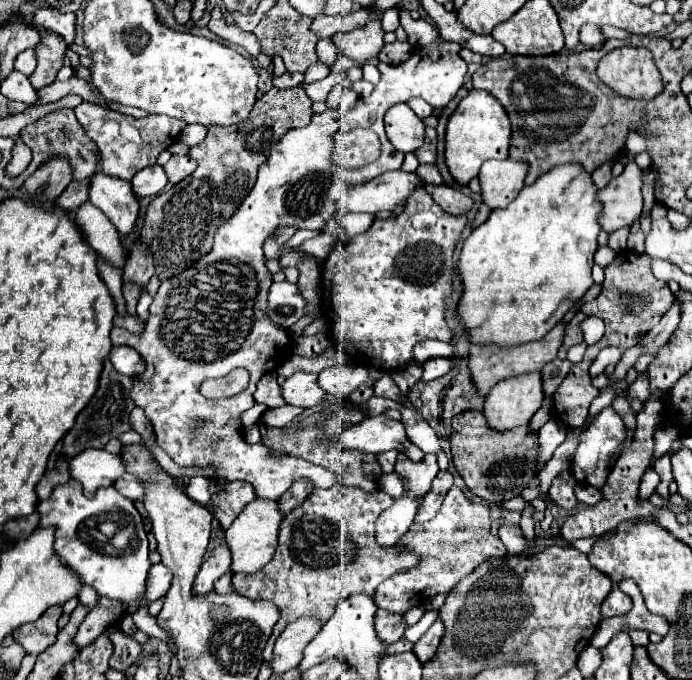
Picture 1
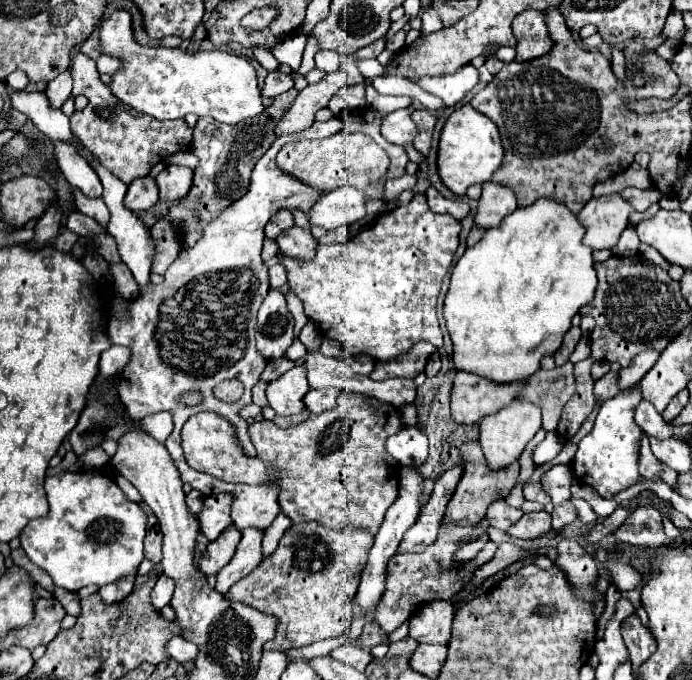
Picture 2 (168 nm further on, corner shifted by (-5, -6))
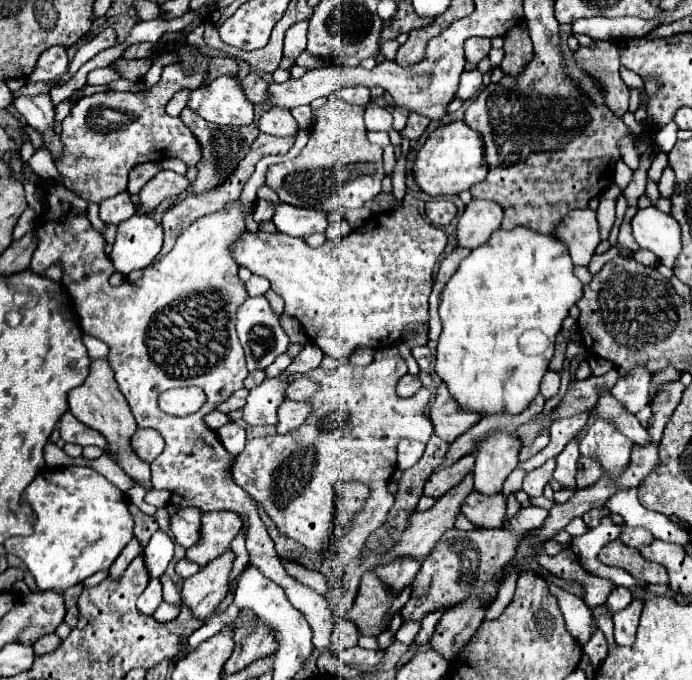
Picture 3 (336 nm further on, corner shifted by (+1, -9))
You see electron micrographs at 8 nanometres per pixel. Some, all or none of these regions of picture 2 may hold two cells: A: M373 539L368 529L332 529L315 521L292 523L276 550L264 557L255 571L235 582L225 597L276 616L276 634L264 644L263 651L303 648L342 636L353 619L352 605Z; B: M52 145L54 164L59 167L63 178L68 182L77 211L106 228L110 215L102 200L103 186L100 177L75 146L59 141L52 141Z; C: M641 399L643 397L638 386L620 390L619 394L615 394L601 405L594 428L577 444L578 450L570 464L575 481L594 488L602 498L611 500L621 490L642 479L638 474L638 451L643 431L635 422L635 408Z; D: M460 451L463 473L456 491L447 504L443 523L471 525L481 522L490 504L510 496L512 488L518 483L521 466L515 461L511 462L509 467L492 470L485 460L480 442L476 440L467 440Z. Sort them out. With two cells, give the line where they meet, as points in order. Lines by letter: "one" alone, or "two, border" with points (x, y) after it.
A: one
B: two, border (68, 183), (77, 187), (85, 195), (101, 197)
C: one
D: one

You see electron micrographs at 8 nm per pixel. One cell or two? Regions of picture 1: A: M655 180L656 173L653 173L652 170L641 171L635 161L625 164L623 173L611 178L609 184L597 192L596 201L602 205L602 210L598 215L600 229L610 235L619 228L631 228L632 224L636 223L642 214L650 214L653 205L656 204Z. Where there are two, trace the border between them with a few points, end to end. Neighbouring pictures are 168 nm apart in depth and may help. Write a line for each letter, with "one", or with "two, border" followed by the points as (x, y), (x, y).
A: two, border (644, 172), (642, 174), (641, 186), (643, 202), (641, 211), (643, 213)

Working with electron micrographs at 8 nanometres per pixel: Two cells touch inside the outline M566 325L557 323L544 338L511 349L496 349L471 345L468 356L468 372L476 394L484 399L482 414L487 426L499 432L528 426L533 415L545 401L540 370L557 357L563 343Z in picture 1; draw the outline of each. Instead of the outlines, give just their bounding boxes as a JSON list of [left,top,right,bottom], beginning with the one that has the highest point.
[[466,322,566,399],[482,372,545,432]]

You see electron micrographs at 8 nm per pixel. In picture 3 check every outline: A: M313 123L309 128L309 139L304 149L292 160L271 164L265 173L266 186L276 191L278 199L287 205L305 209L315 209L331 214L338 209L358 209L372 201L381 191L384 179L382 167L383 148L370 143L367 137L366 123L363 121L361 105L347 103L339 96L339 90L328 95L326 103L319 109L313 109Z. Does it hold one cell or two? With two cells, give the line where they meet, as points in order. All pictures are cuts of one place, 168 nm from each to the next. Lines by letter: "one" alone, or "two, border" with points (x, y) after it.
A: one

